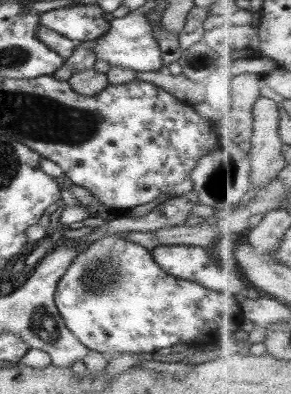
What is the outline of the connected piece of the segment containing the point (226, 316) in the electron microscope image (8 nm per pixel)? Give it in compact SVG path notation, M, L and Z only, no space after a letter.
M115 235L89 243L72 260L65 274L57 282L53 298L65 328L85 348L103 355L109 352L153 353L159 348L169 348L173 344L217 350L247 340L248 327L244 309L237 302L239 296L233 293L218 293L195 282L167 275L152 261L148 250Z

